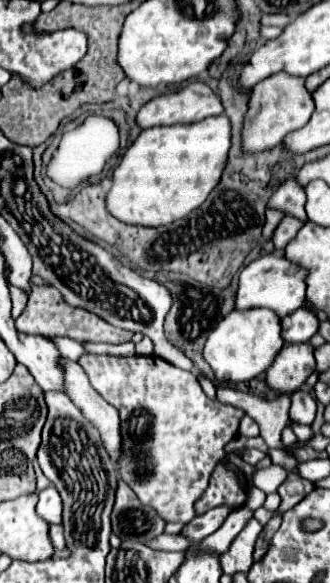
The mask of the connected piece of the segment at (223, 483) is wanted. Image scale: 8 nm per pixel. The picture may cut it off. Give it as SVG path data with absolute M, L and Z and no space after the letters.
M219 462L211 474L207 490L195 502L195 512L203 514L217 506L239 508L245 504L245 500L247 500L247 490L241 484L241 478L233 470L229 470L223 462Z

